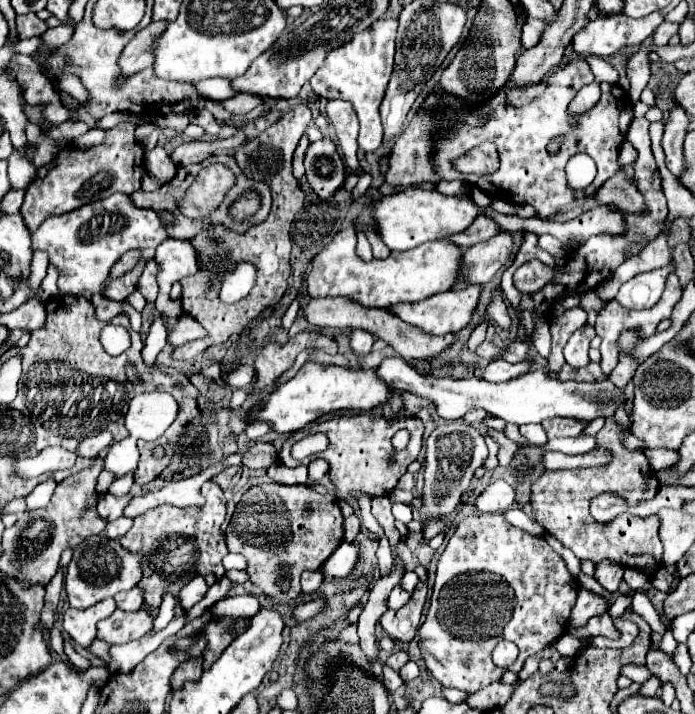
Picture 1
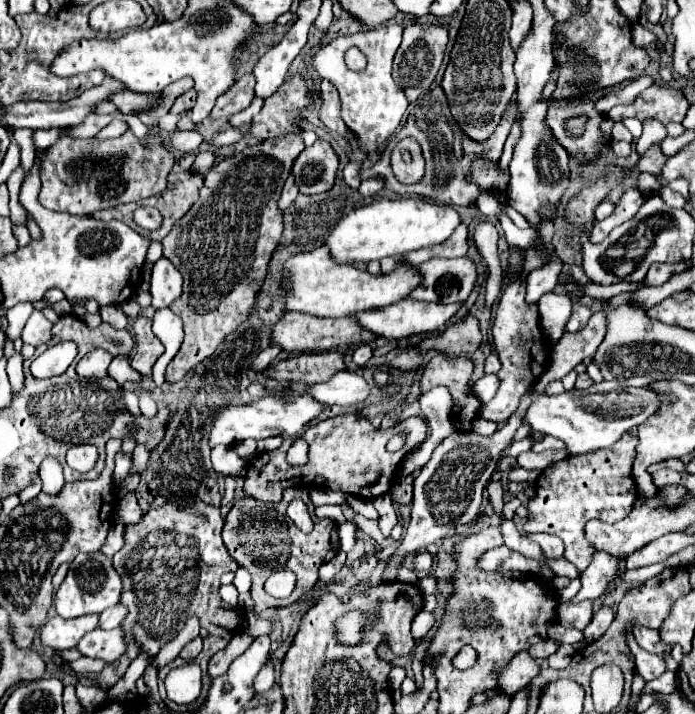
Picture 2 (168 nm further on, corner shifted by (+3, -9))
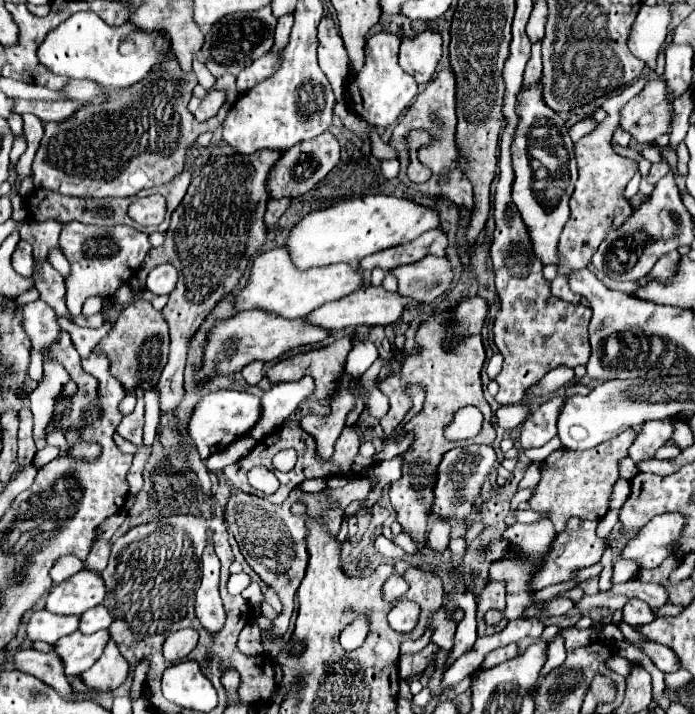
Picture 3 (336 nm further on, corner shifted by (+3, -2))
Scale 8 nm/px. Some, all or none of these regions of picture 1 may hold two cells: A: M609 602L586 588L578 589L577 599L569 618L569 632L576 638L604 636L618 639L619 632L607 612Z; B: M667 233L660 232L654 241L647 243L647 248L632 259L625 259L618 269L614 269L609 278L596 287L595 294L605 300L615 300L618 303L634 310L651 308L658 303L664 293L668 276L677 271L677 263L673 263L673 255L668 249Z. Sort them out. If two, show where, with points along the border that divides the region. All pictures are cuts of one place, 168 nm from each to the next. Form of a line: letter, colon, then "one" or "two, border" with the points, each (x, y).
A: two, border (606, 612), (592, 617), (583, 626), (569, 627)
B: two, border (672, 263), (634, 275), (618, 289), (614, 299)

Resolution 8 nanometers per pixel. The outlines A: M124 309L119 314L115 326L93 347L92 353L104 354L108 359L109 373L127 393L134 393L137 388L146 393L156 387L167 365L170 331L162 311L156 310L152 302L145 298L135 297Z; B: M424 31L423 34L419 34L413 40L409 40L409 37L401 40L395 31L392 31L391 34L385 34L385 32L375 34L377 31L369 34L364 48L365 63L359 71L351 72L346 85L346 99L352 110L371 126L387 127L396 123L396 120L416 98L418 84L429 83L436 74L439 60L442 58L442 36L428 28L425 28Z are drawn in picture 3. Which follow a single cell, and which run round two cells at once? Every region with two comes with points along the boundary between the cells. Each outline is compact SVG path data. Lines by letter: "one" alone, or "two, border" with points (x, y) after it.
A: one
B: two, border (402, 40), (399, 43), (397, 62), (418, 83)

